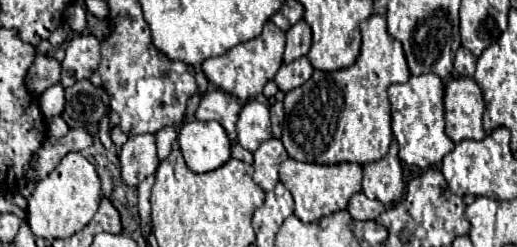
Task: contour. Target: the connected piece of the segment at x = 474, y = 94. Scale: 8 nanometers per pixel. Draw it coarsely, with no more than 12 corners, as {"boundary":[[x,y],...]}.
{"boundary":[[473,77],[445,83],[445,133],[483,139],[483,91]]}

